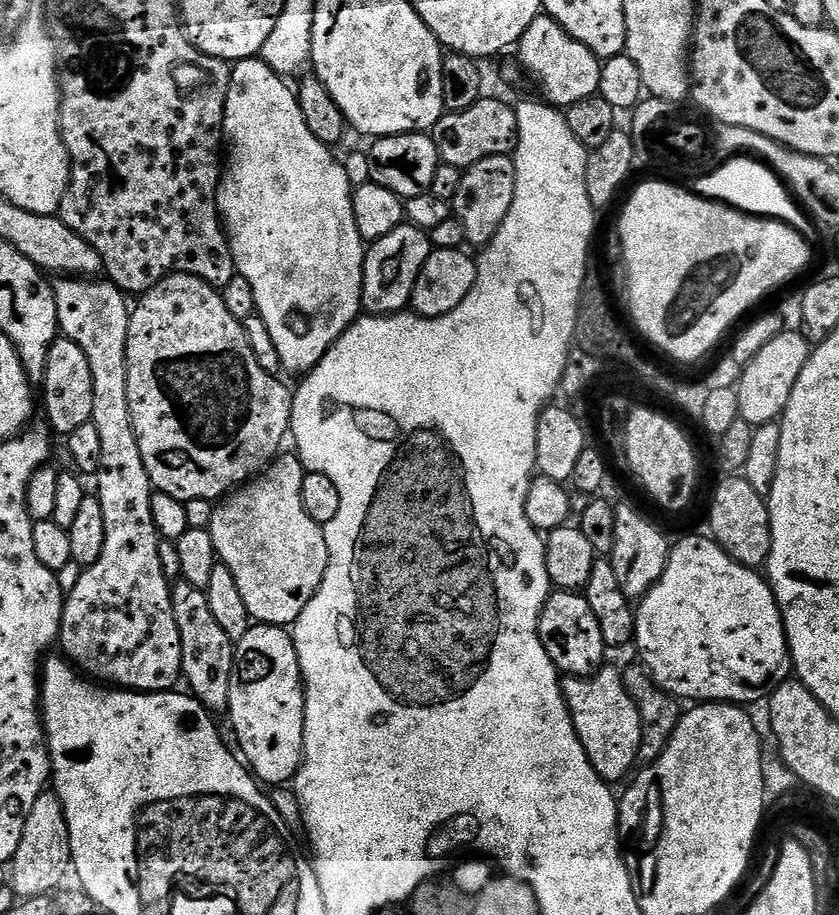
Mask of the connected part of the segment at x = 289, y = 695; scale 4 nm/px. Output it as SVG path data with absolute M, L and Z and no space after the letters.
M257 623L235 645L232 685L226 712L232 715L232 728L236 731L236 740L241 748L239 751L242 756L244 751L243 759L253 777L264 786L284 786L295 781L296 771L300 769L300 762L304 758L304 689L296 644L283 627Z

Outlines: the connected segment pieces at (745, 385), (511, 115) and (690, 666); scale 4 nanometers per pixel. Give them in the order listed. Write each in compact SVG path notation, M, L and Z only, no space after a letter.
M785 330L770 338L770 342L754 354L752 361L743 365L741 372L744 373L738 383L740 419L753 426L779 421L790 402L790 394L794 394L794 382L798 382L798 374L802 374L809 355L809 342L799 330Z
M481 98L470 110L448 112L432 127L431 137L443 163L461 170L482 162L482 158L507 156L515 149L518 118L515 107L500 100Z
M688 536L685 540L678 541L677 544L675 541L671 545L662 578L658 578L655 586L644 595L643 600L639 601L638 607L635 609L636 635L634 637L634 648L640 651L639 663L647 668L648 673L652 675L652 679L656 681L660 688L681 701L727 702L737 706L749 706L748 704L756 704L759 700L760 703L767 701L776 685L784 683L794 672L792 656L788 653L788 639L784 633L784 623L780 617L780 607L776 605L776 596L772 592L772 585L759 571L742 566L737 560L730 559L721 550L715 539L705 536Z

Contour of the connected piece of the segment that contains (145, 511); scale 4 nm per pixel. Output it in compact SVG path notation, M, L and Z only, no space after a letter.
M60 278L55 281L54 291L56 294L56 309L60 319L59 331L63 339L73 340L86 354L86 362L90 362L90 378L94 378L94 410L90 423L98 426L98 435L102 437L102 462L100 471L94 477L95 495L99 496L102 502L102 515L106 517L106 546L102 548L102 558L94 562L94 566L83 569L73 586L72 592L67 593L64 602L64 613L62 614L62 626L60 627L59 647L63 655L81 673L87 674L93 681L103 682L108 686L115 686L121 690L129 692L171 692L177 687L176 683L181 683L184 667L182 666L182 646L180 645L180 635L178 634L178 622L174 622L174 610L172 609L172 590L166 574L162 574L162 558L158 554L158 546L161 542L161 535L154 526L154 514L150 510L153 487L152 479L146 474L146 466L142 462L142 454L138 450L138 438L130 418L130 402L128 401L128 391L126 382L128 381L128 318L130 315L130 304L127 304L125 293L121 292L115 284L105 282L96 278Z

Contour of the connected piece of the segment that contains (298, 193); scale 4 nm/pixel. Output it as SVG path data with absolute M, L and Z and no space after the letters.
M259 58L237 60L231 65L222 133L229 156L227 152L226 163L223 165L220 177L220 189L216 192L216 209L220 211L220 218L228 237L228 245L236 263L236 271L242 278L246 278L246 282L250 282L250 287L254 289L257 313L270 329L270 338L274 338L274 346L278 346L281 369L285 373L307 374L314 366L318 366L318 362L322 362L330 346L334 346L334 342L338 342L342 333L361 315L360 295L364 277L366 241L358 234L358 226L354 222L354 210L352 209L354 189L350 178L346 178L343 163L332 157L333 149L329 145L318 142L318 138L310 134L310 126L306 126L306 118L300 109L299 95L294 91L293 85L291 88L288 84L291 83L285 77L277 74L265 60Z

